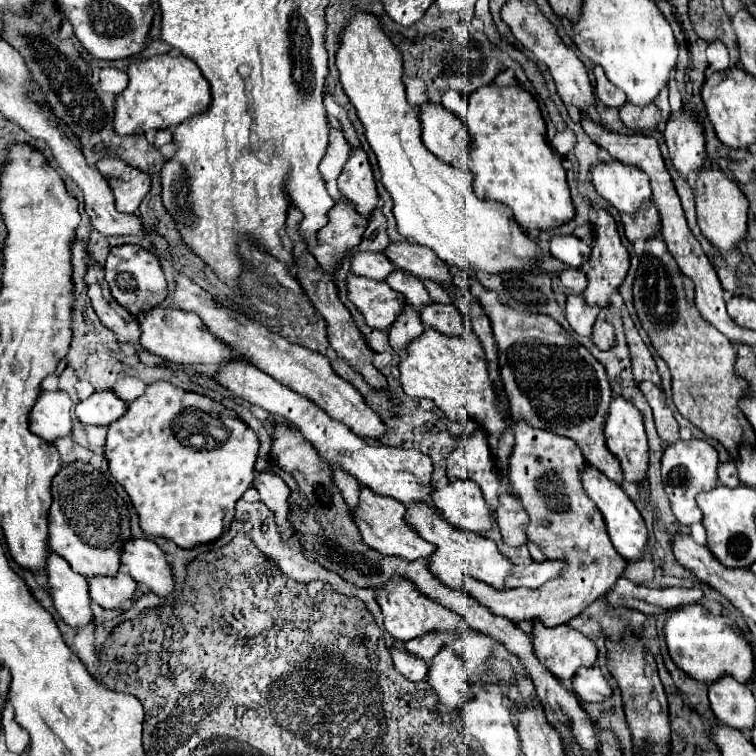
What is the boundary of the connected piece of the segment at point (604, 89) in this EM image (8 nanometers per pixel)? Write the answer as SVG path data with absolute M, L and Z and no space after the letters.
M594 65L594 77L596 77L596 97L598 101L602 101L604 105L608 107L622 107L626 103L626 97L624 97L624 91L616 89L616 85L612 85L606 75L604 75L604 69Z

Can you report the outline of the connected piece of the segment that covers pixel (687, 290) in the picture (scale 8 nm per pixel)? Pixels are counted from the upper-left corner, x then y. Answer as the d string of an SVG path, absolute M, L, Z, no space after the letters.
M660 237L648 239L640 257L640 267L634 279L634 307L652 347L672 373L672 401L682 417L702 429L706 437L720 441L732 457L736 457L742 441L754 445L754 433L748 419L744 419L738 409L738 399L748 391L748 383L734 375L736 349L722 333L716 333L716 329L700 317L694 305L692 279L680 273Z

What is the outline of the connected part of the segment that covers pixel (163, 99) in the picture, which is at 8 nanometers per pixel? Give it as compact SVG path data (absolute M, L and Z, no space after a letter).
M158 55L146 61L134 59L128 67L128 77L128 87L116 97L114 129L118 135L138 135L150 129L180 125L182 121L186 121L186 117L204 113L212 101L208 81L200 73L200 69L184 55Z

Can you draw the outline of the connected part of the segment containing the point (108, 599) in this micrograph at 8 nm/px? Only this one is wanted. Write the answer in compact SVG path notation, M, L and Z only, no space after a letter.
M118 573L118 577L92 577L90 583L90 597L102 609L118 609L124 601L130 601L138 589L138 583Z

